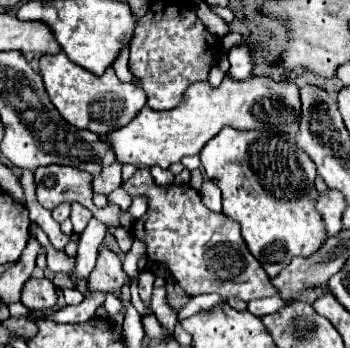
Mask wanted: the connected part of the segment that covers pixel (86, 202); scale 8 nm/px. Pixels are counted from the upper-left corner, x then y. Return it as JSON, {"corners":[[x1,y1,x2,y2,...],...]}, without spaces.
{"corners":[[44,166,36,170,36,196,46,210,68,202,96,208,92,202,92,176,72,166]]}

